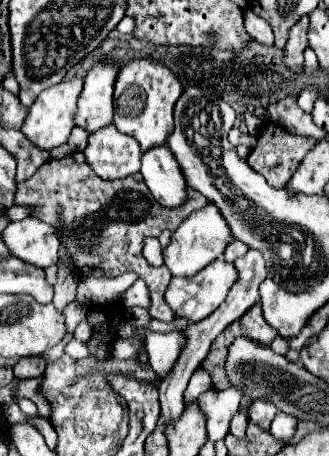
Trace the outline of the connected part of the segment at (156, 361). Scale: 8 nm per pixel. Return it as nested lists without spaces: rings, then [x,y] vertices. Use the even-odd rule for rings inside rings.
[[[169,330],[169,332],[147,332],[147,356],[149,364],[159,378],[165,378],[185,348],[187,334],[185,330]]]

